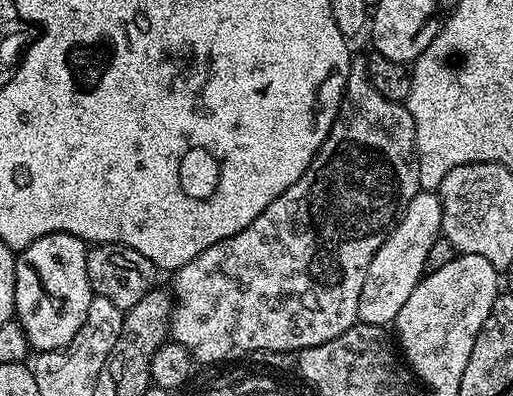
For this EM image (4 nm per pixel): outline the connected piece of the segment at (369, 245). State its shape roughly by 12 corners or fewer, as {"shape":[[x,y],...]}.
{"shape":[[353,61],[306,172],[171,275],[220,362],[355,326],[421,193],[414,120]]}

